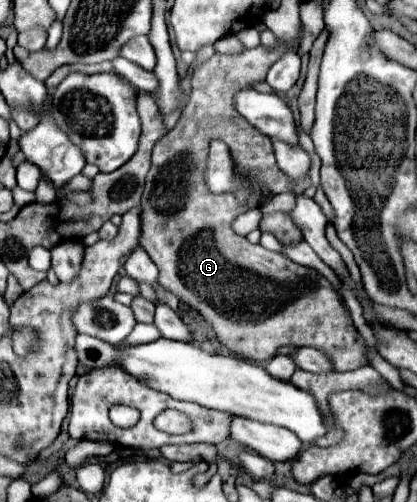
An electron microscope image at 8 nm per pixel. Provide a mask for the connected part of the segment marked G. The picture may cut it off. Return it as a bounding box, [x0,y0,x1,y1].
[140,33,368,371]

